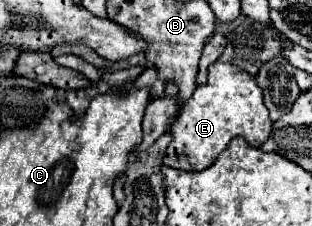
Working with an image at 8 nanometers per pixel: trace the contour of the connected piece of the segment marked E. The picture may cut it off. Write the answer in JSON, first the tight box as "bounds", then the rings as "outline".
{"bounds":[163,62,273,170],"outline":[[[215,62],[213,66],[209,66],[209,80],[205,86],[197,86],[191,100],[183,106],[177,124],[173,124],[173,142],[167,146],[163,164],[171,166],[171,168],[179,168],[179,170],[203,170],[207,168],[229,144],[231,138],[235,136],[243,136],[251,146],[259,148],[271,134],[273,122],[269,118],[269,110],[265,110],[263,104],[263,92],[257,86],[255,78],[249,76],[245,70],[233,66],[233,64],[221,64]]]}

